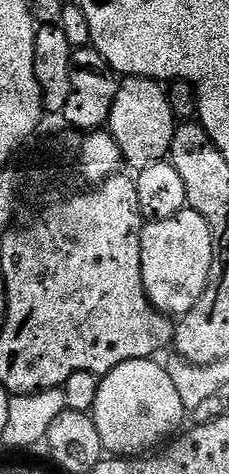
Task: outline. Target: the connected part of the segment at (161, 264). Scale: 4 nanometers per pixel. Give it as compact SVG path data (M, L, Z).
M188 209L175 213L175 217L167 217L167 221L149 221L141 229L141 276L145 292L150 304L170 317L186 315L203 297L203 289L207 289L207 273L211 273L213 260L213 238L211 225L199 217L199 213Z

